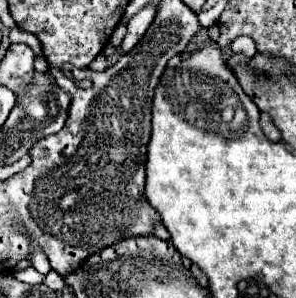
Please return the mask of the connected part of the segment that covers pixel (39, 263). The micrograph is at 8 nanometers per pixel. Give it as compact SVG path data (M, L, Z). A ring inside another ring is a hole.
M35 249L35 251L33 251L33 255L29 255L29 259L31 259L33 267L35 267L35 269L37 269L41 275L47 275L47 273L51 271L47 257L45 257L45 255L43 255L39 249Z

